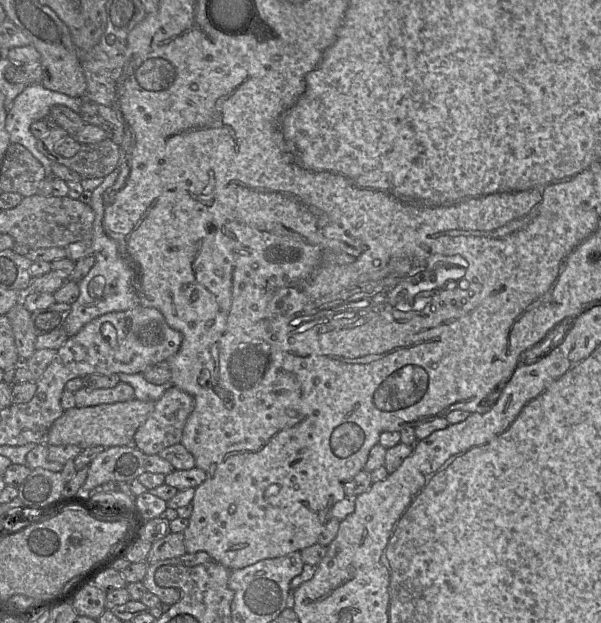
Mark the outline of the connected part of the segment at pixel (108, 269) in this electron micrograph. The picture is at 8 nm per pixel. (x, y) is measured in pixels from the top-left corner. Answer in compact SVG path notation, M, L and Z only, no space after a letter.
M118 166L110 174L103 178L102 183L95 188L91 196L91 207L94 210L93 222L93 249L95 264L88 274L78 282L79 297L71 305L70 313L65 322L65 330L68 337L77 334L87 323L106 313L126 311L139 305L135 292L134 274L131 267L117 253L117 243L109 237L103 229L103 194L116 181L119 174Z

